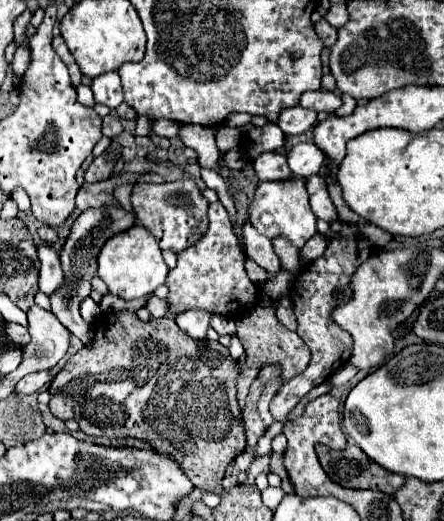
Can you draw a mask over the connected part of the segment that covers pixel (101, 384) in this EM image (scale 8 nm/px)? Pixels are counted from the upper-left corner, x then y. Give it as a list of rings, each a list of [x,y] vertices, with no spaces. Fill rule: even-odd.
[[[110,311],[110,313],[98,315],[98,319],[92,323],[92,329],[94,329],[94,341],[90,345],[84,345],[76,355],[72,355],[50,385],[50,395],[52,395],[50,409],[52,409],[52,413],[62,421],[74,419],[80,425],[80,431],[86,433],[86,435],[92,435],[92,437],[108,437],[108,439],[134,437],[134,439],[146,441],[158,453],[168,453],[168,457],[174,459],[180,465],[180,469],[190,477],[194,487],[204,489],[204,491],[214,491],[222,483],[226,467],[234,461],[234,457],[238,457],[246,449],[246,427],[244,427],[240,403],[238,403],[238,397],[236,397],[236,393],[238,393],[236,391],[236,381],[240,377],[238,359],[232,359],[230,353],[228,353],[228,347],[220,345],[218,341],[208,341],[208,339],[196,341],[196,339],[188,337],[184,331],[180,331],[176,321],[170,319],[170,317],[152,319],[152,321],[144,323],[132,311]]]

